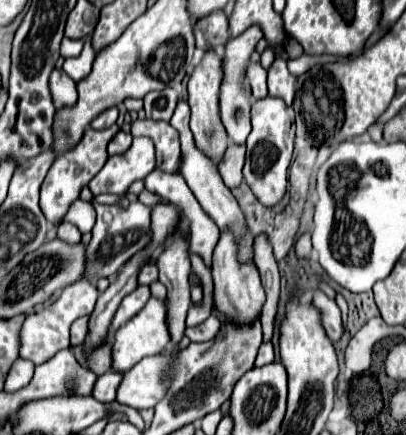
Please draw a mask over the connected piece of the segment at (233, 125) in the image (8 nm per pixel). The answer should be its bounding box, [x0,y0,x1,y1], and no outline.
[219,27,263,145]

